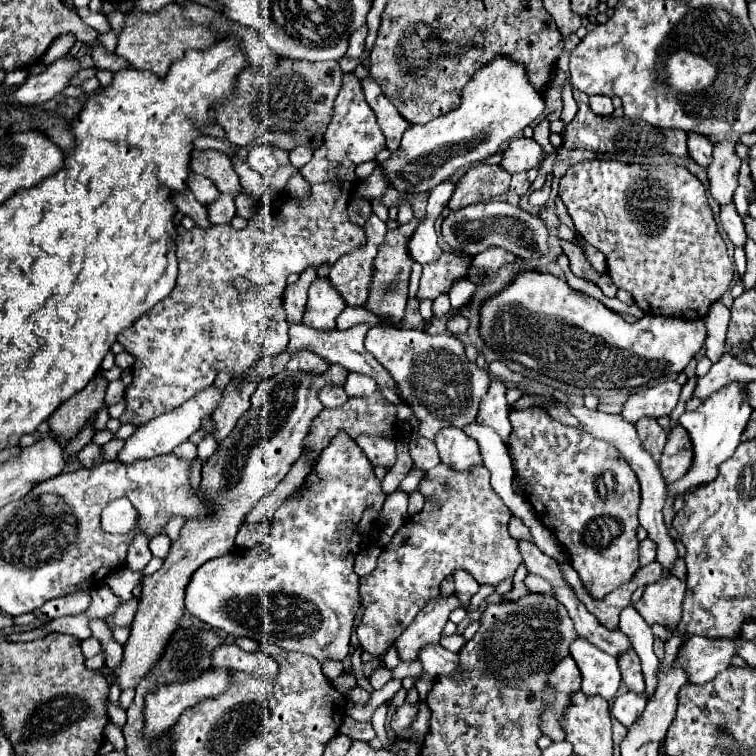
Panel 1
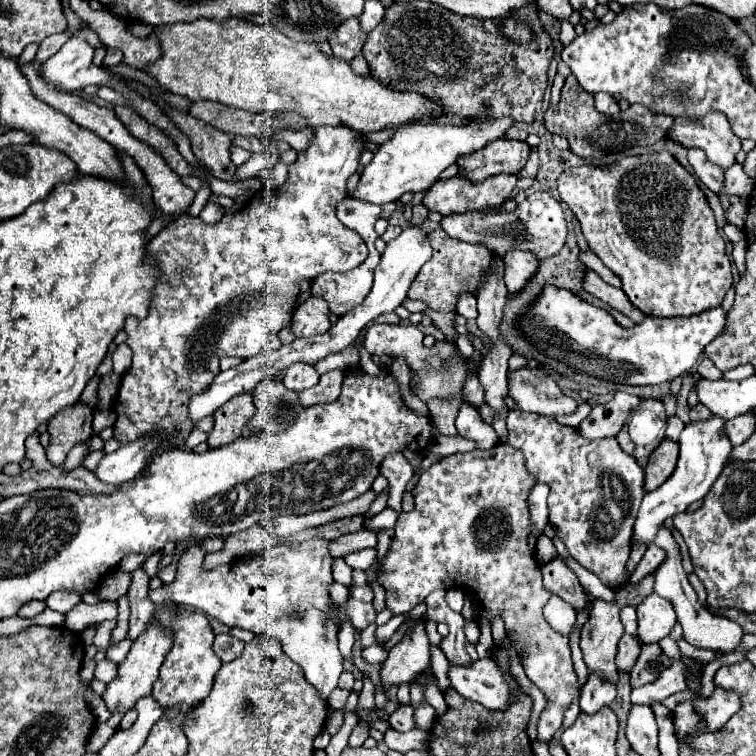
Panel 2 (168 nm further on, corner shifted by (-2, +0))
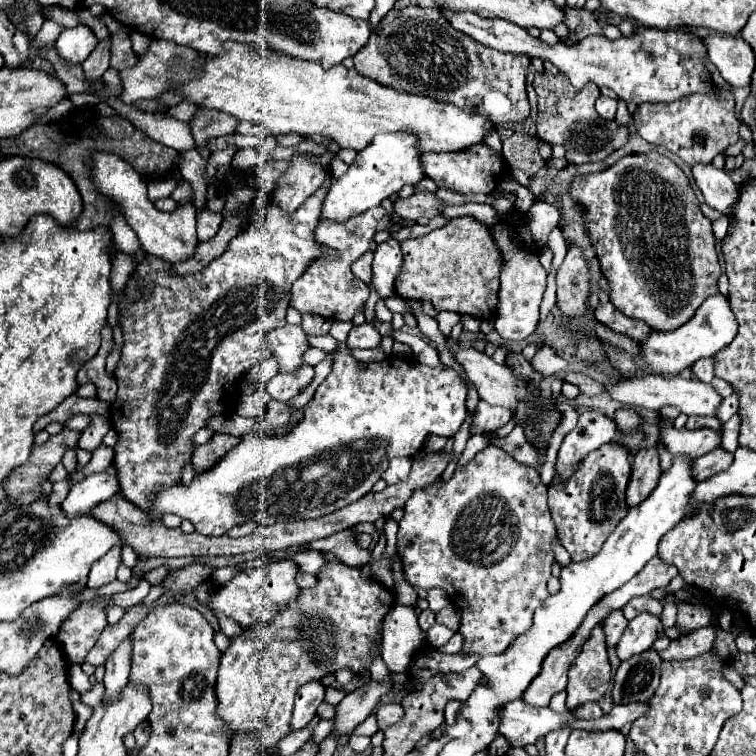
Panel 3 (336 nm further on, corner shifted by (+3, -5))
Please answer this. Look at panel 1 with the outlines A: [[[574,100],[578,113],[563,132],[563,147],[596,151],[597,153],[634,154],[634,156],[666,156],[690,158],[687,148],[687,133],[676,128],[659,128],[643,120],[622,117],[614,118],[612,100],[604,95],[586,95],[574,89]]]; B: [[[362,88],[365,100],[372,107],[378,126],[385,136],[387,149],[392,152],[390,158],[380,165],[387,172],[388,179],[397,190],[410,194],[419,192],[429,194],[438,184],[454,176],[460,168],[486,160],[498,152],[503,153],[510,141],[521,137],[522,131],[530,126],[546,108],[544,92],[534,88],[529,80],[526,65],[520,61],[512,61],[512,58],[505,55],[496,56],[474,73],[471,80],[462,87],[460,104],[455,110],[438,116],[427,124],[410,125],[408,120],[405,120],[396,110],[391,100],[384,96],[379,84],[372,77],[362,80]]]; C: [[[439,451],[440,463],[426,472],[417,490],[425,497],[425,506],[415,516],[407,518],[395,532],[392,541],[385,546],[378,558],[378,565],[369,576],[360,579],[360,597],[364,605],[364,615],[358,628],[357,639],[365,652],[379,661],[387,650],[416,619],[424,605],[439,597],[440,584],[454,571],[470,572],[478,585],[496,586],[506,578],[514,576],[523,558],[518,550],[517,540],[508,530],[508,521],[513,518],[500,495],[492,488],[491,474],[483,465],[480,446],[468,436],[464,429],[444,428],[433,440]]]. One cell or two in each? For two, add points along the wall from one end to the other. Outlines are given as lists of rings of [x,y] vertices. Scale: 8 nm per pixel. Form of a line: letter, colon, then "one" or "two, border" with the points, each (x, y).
A: two, border (589, 95), (588, 104), (595, 113), (602, 116), (611, 115)
B: two, border (411, 125), (401, 135), (399, 147), (392, 153)
C: two, border (440, 463), (445, 464), (453, 471), (465, 471), (483, 465)

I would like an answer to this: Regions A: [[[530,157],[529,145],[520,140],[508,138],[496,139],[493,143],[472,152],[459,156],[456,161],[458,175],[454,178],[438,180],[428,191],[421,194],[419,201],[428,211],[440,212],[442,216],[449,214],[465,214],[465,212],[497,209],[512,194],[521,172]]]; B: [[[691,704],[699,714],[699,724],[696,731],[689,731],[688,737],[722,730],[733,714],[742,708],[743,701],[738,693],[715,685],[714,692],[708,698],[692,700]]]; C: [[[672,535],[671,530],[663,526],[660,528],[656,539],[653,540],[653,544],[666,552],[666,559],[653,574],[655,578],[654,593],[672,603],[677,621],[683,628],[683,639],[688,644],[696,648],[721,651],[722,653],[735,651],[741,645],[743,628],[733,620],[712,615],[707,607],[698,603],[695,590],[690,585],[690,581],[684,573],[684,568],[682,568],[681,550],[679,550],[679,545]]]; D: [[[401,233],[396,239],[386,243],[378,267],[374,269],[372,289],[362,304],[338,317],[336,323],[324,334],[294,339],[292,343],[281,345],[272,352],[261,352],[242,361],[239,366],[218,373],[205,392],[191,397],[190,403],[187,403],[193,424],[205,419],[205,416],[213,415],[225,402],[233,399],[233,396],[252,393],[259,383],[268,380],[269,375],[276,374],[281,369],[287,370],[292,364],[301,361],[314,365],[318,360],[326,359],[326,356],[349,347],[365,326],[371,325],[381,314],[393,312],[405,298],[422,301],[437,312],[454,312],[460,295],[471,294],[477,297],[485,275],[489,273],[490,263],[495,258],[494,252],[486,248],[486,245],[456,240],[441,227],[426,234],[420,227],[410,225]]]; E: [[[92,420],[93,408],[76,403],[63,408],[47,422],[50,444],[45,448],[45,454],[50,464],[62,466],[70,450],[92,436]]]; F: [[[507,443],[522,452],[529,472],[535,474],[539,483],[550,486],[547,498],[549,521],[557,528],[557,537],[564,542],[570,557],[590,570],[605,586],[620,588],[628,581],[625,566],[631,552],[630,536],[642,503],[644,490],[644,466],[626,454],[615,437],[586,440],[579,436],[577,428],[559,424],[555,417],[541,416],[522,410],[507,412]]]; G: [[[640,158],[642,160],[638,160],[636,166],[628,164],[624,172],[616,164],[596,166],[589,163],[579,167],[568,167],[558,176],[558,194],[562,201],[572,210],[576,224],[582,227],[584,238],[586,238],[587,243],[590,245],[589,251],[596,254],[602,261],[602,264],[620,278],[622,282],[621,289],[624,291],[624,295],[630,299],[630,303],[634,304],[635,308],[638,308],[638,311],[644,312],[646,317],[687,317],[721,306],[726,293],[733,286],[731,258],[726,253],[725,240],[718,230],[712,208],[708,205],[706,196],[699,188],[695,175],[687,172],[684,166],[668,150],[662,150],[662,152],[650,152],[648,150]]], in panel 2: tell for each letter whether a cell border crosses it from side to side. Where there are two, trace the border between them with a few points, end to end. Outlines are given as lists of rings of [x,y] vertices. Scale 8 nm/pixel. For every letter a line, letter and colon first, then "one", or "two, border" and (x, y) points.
A: two, border (517, 175), (515, 173), (497, 173), (476, 183), (457, 176)
B: one
C: one
D: two, border (427, 234), (431, 253), (413, 278), (406, 293), (407, 297)
E: one
F: one
G: one

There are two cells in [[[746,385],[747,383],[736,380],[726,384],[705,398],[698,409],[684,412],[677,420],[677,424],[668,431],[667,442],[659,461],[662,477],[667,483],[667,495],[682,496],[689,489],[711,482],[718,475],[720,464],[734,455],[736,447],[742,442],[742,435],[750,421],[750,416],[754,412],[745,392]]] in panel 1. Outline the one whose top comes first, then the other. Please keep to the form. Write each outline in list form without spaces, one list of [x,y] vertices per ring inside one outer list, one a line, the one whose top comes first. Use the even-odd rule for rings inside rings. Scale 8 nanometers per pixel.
[[[733,380],[705,398],[698,409],[684,412],[677,420],[688,431],[689,439],[692,439],[693,464],[680,480],[667,484],[667,495],[682,496],[689,489],[711,482],[718,475],[720,464],[734,455],[754,412],[745,392],[746,385],[745,382]]]
[[[675,424],[667,433],[667,442],[661,452],[659,468],[667,484],[676,482],[689,471],[693,464],[692,439],[688,431]]]

